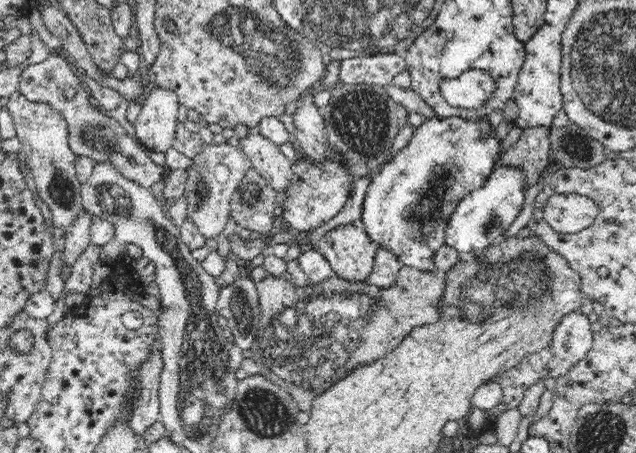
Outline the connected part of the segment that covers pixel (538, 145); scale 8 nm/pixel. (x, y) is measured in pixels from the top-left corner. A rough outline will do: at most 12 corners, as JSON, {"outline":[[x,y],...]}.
{"outline":[[522,128],[499,157],[534,185],[549,165],[551,128]]}

